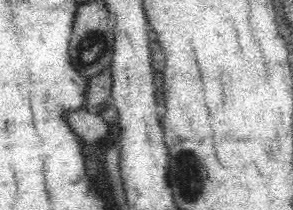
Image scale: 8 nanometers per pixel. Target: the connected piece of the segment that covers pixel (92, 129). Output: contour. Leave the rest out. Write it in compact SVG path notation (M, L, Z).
M87 109L67 111L64 116L68 120L69 128L84 143L96 144L103 142L109 136L109 125L100 114L92 114Z

